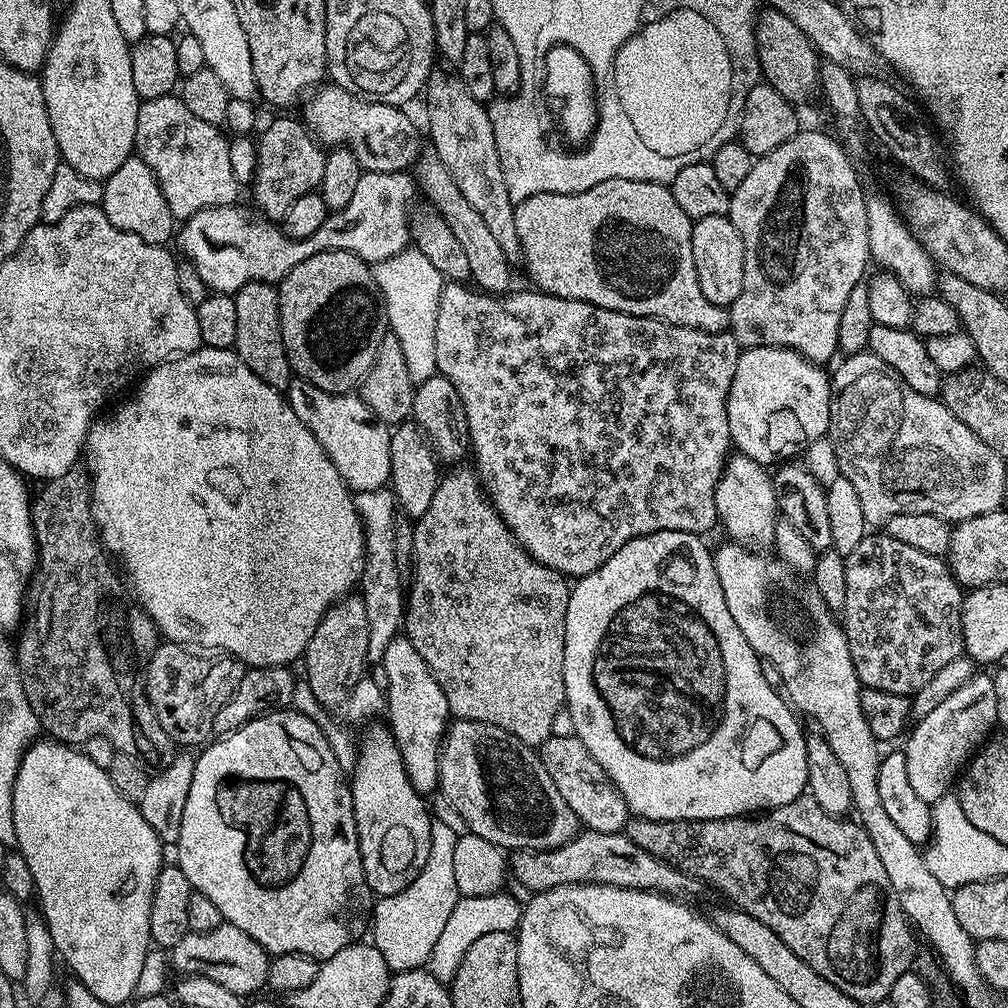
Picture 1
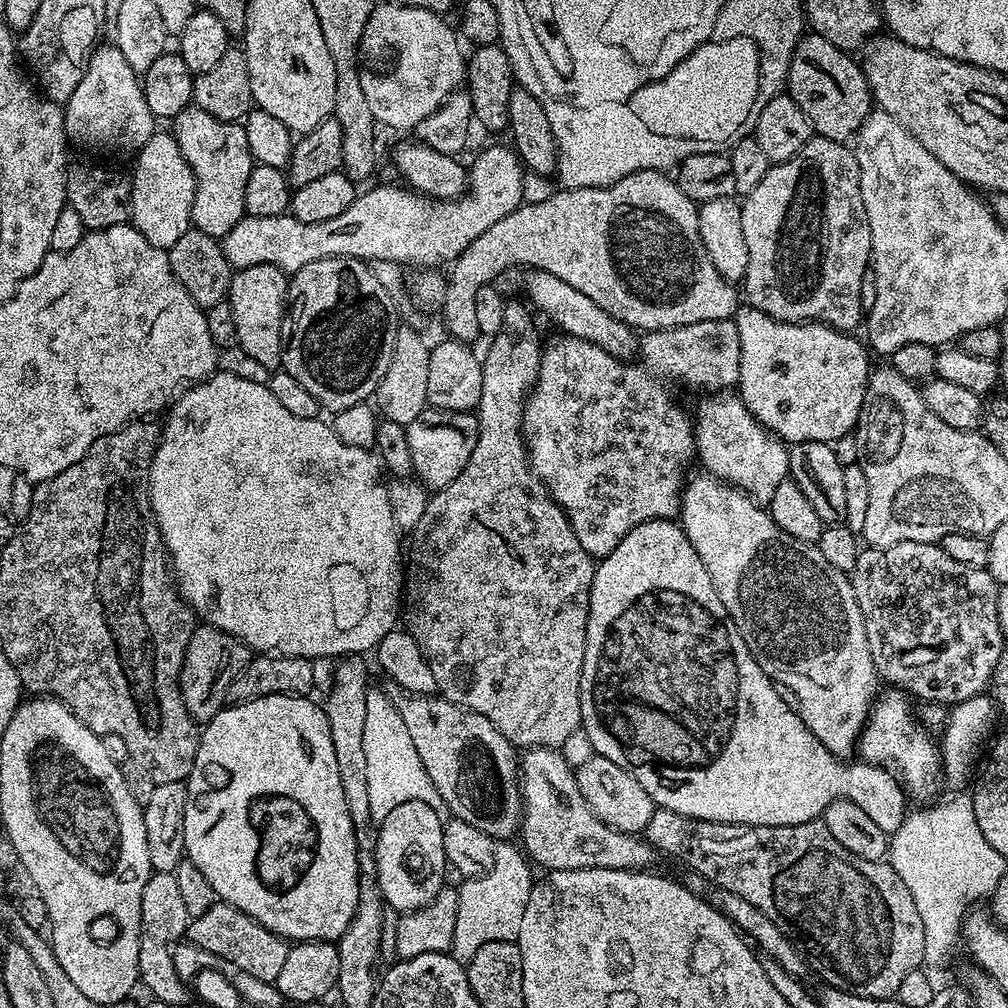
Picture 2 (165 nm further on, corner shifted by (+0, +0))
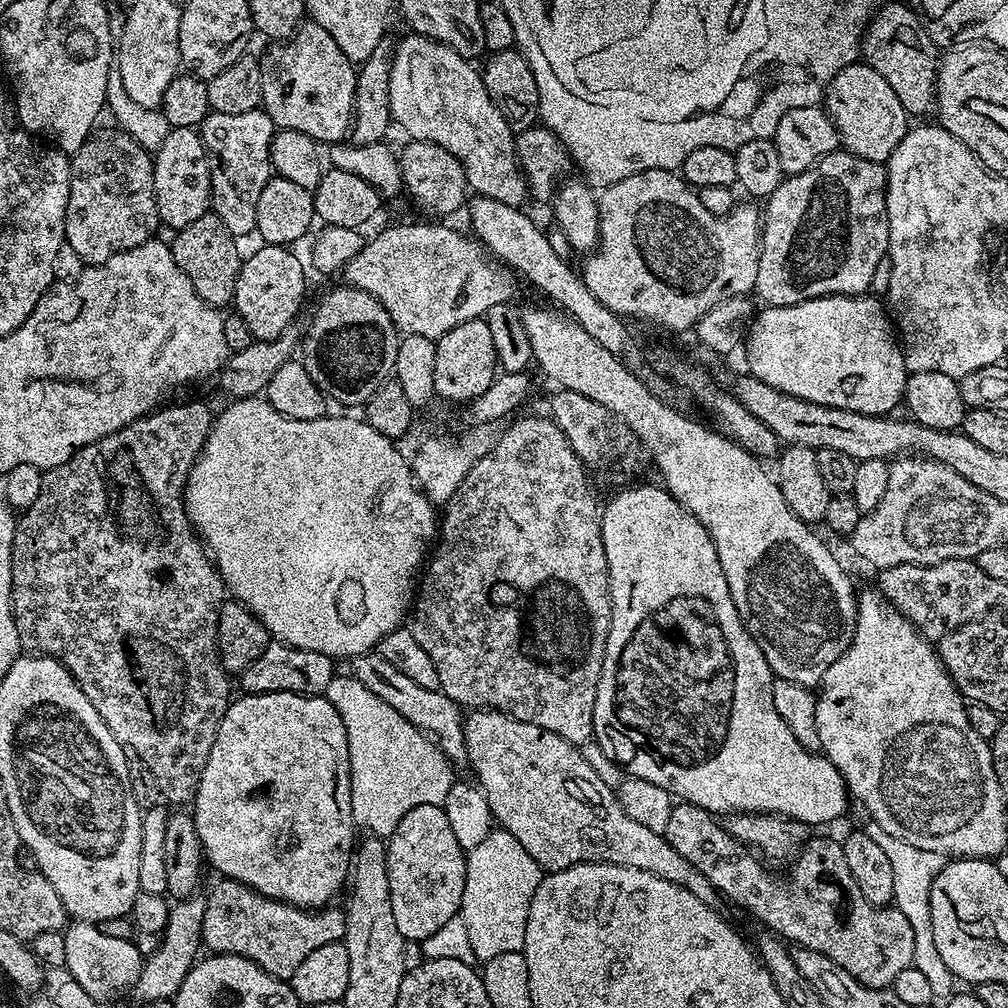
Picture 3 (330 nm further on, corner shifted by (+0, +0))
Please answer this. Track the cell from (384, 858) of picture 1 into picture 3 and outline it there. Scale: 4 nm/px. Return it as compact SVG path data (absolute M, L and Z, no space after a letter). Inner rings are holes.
M423 804L422 806L414 806L414 810L410 810L410 814L406 814L406 818L402 818L402 822L398 822L398 826L394 830L394 834L387 837L386 847L388 850L388 877L390 878L390 906L394 906L394 923L398 926L398 934L402 934L405 941L419 942L430 938L430 934L434 934L434 930L438 930L444 923L450 922L450 918L458 915L460 903L462 902L462 890L466 882L466 852L465 849L458 846L458 841L454 838L454 833L450 830L450 822L446 819L443 807L438 804Z

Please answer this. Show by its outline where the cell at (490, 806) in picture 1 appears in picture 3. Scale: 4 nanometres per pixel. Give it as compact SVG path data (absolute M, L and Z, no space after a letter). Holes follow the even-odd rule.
M373 650L363 652L361 656L353 656L350 664L352 664L351 675L355 676L358 682L362 682L366 690L378 694L378 698L382 698L386 706L394 706L394 710L398 710L398 714L402 714L406 722L410 722L419 732L435 740L449 760L459 762L465 759L464 721L466 716L461 705L455 704L445 692L418 686L418 682L406 678L406 674L394 670L394 666L390 666L390 662L386 662L386 658L382 658L379 651Z

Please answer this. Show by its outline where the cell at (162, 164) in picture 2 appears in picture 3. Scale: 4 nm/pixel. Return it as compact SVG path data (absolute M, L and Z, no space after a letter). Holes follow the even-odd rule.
M173 128L166 134L162 146L152 156L154 170L154 194L158 202L160 224L169 224L172 230L190 226L197 218L202 218L209 211L212 202L212 183L210 182L210 162L204 149L199 131L195 128Z

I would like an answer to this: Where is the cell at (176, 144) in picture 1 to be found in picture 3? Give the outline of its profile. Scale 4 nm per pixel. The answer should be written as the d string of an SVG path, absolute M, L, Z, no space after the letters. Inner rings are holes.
M255 108L246 114L218 114L209 111L198 131L210 162L211 211L222 218L222 223L232 236L251 237L256 231L258 198L266 182L274 175L271 142L278 129L263 110Z

